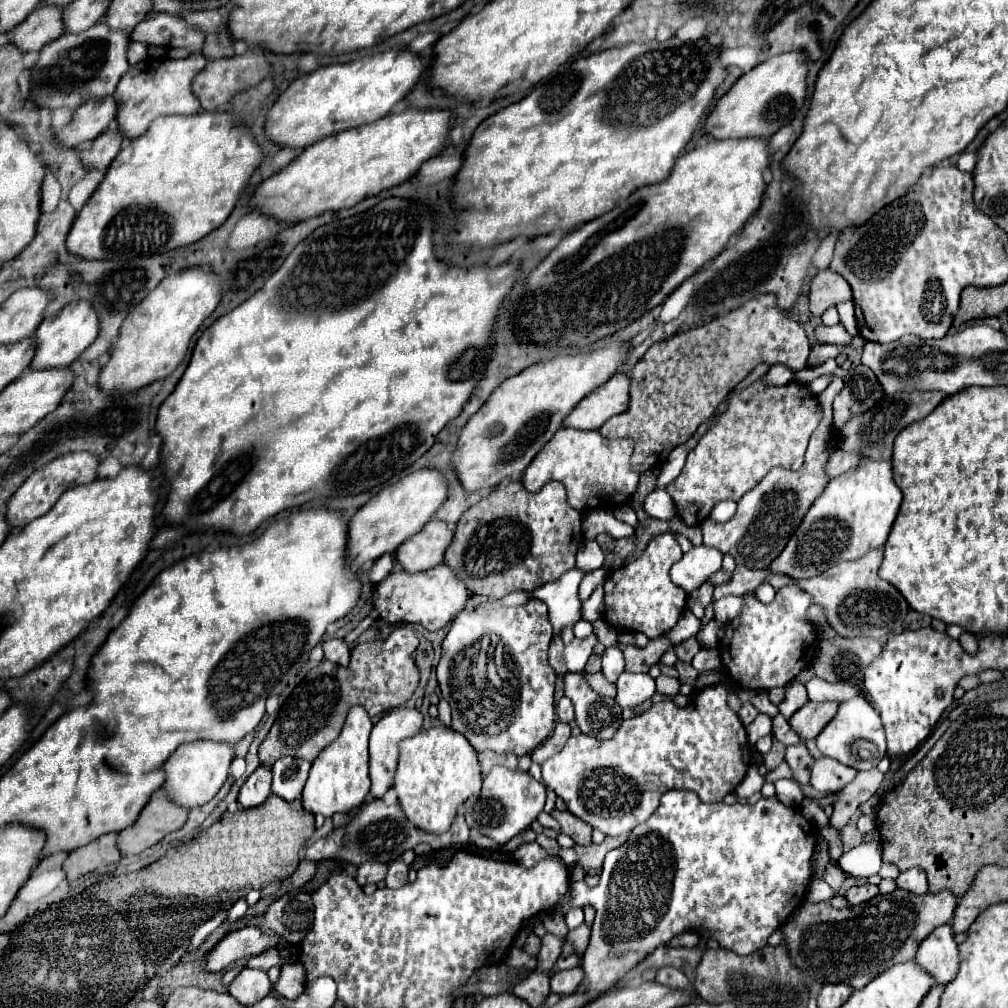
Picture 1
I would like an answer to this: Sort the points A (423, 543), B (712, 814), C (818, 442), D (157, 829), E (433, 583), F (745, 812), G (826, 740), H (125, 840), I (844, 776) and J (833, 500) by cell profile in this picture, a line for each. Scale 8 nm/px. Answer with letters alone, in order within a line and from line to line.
A
B F
C
D H
E
G
I
J

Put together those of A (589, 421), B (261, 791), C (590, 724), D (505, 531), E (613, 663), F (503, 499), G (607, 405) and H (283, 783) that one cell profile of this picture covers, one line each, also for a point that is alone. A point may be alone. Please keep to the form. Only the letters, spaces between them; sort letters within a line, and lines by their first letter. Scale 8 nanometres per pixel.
A G
B
C
D F
E
H

